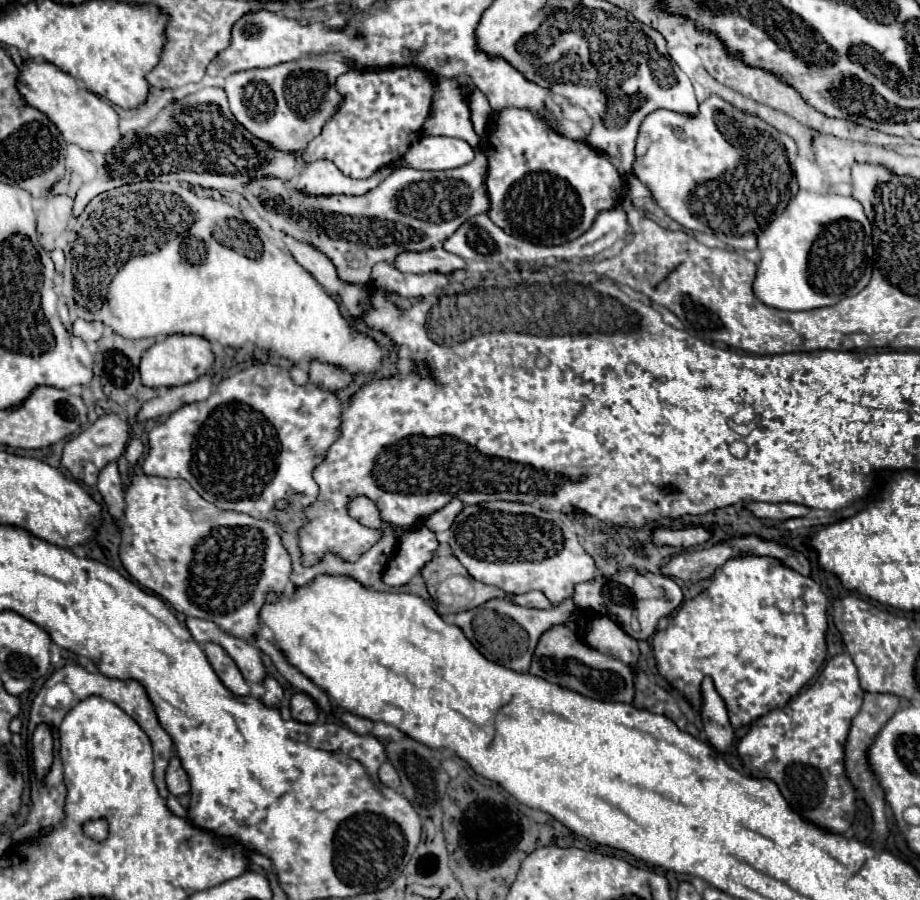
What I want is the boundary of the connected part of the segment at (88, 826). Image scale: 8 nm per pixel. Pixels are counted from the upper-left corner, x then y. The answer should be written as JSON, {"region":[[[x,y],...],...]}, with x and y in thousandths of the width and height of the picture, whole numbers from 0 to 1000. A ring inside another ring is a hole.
{"region":[[[114,910],[95,912],[90,917],[90,923],[99,932],[110,934],[116,928],[116,914],[114,914]]]}

